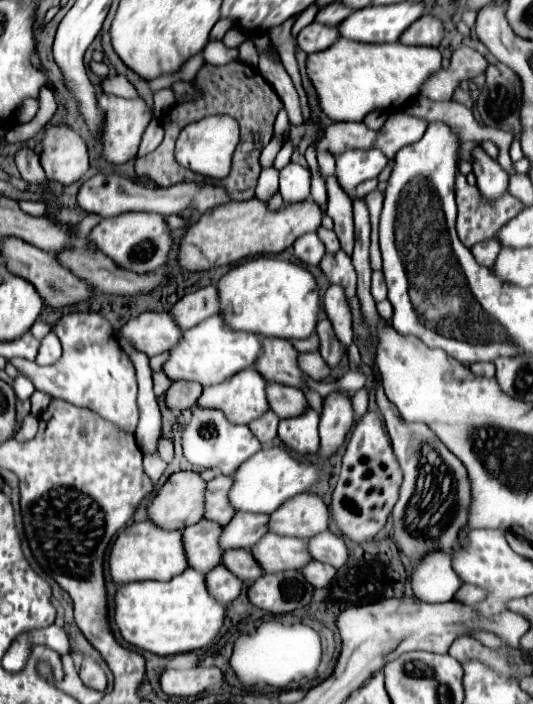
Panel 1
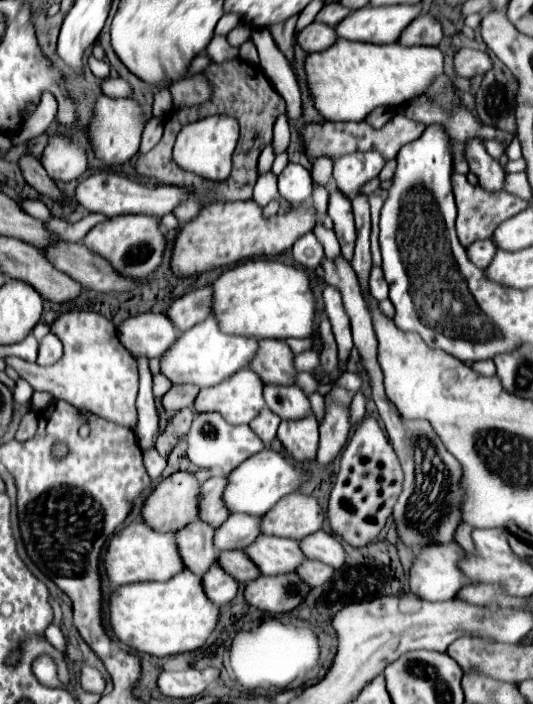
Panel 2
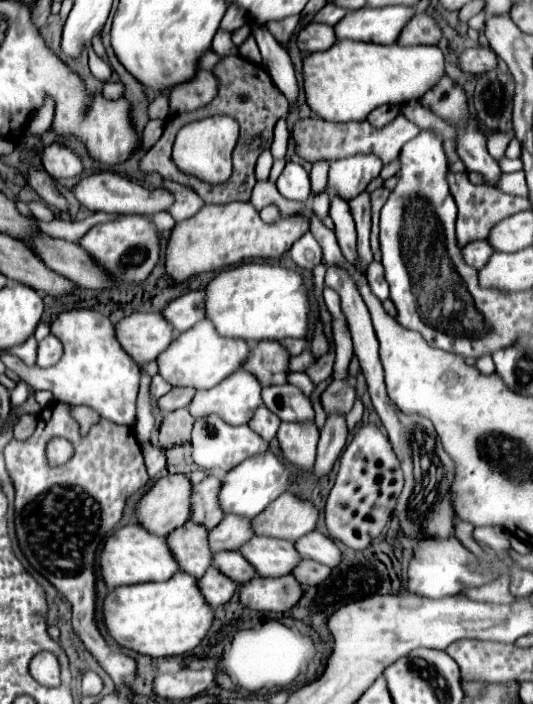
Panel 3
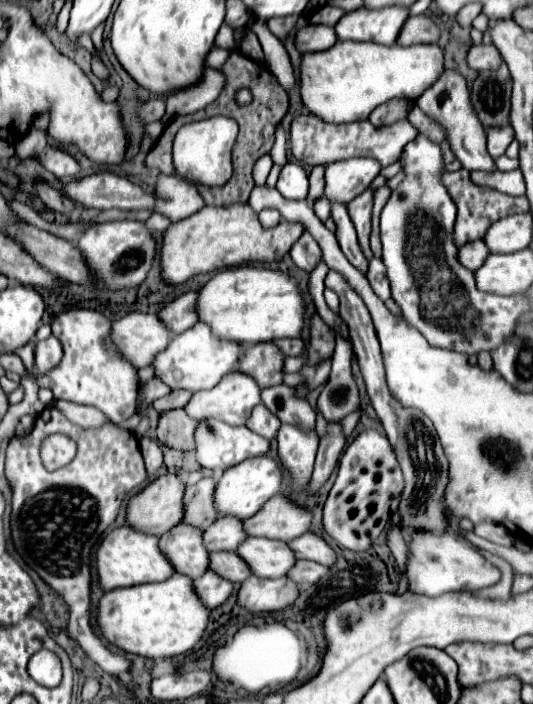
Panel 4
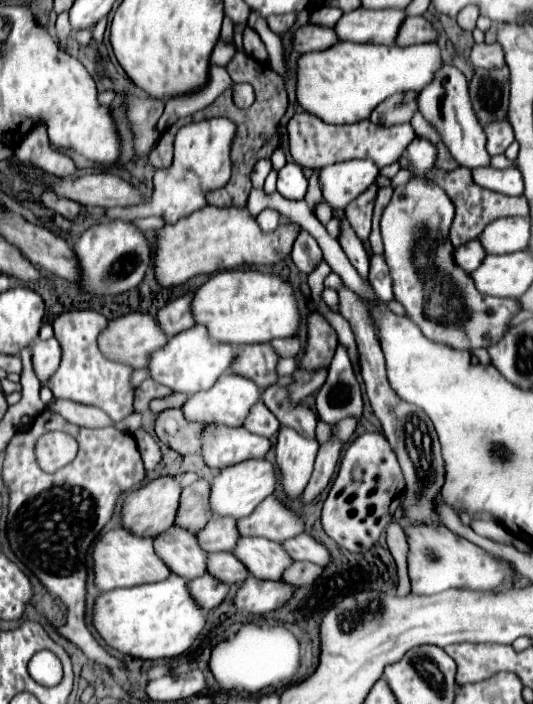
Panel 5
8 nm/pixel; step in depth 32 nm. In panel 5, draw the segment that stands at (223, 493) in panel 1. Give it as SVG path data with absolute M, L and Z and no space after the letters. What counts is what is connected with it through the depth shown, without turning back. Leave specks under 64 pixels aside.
M198 480L182 490L180 514L176 524L188 530L202 530L214 516L210 510L210 480Z

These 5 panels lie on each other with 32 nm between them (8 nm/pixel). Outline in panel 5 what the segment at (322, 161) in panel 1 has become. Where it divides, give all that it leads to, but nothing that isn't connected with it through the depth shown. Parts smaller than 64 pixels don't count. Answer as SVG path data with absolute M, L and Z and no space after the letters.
M314 170L310 176L310 188L308 188L308 196L304 198L308 202L310 208L314 208L320 200L322 200L322 188L320 188L320 170Z

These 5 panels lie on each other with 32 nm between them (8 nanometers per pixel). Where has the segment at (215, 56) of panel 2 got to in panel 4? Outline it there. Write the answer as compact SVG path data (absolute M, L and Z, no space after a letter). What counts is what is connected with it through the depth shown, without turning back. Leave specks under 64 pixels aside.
M222 26L218 30L218 36L216 36L216 42L214 42L216 48L222 48L222 50L230 50L230 52L236 52L236 42L234 42L234 30L230 26Z

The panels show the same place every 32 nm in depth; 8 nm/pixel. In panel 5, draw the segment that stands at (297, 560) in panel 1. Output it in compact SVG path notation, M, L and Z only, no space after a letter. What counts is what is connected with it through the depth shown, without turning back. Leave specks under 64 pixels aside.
M240 538L234 554L244 562L252 576L264 580L280 580L294 562L280 542L266 538Z

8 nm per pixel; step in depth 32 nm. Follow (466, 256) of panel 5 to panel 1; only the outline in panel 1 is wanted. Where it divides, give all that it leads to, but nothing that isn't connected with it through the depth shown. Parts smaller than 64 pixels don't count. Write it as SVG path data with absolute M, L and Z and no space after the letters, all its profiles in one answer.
M496 238L484 240L482 244L474 244L474 246L472 246L472 254L476 254L476 262L478 262L478 264L484 264L484 266L488 266L488 268L494 266L500 250L502 250L502 244L500 244L500 240L496 240Z

